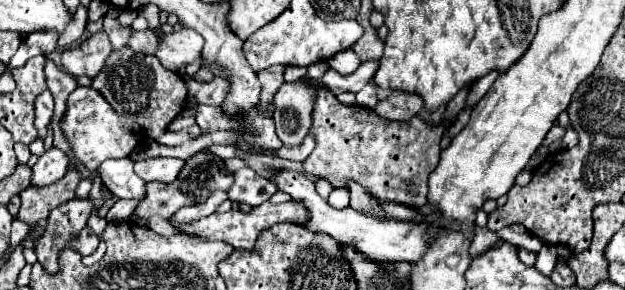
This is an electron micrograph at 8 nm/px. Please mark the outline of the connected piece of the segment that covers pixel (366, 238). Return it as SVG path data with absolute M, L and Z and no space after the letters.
M280 169L274 177L270 177L270 181L278 187L278 191L288 193L292 197L292 201L304 203L304 207L308 211L308 221L304 223L304 227L308 231L326 233L326 235L334 237L338 243L354 247L362 259L368 259L374 263L394 263L394 261L414 263L416 259L422 257L422 251L426 251L428 237L426 237L424 223L414 225L414 223L404 223L404 221L382 221L382 219L366 217L366 215L354 211L352 207L334 209L328 205L326 199L322 199L316 193L314 183L310 179L306 179L304 175L296 173L296 171L290 171L290 169Z

